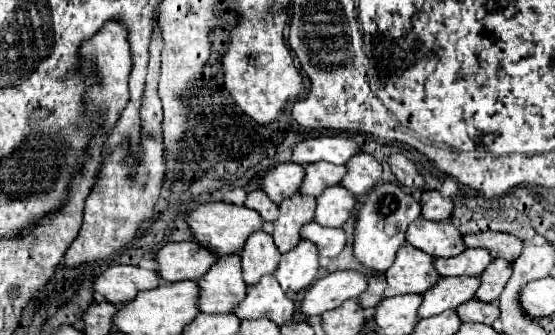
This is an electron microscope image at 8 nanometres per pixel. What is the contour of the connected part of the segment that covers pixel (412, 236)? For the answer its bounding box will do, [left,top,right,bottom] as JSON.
[406,216,466,258]

